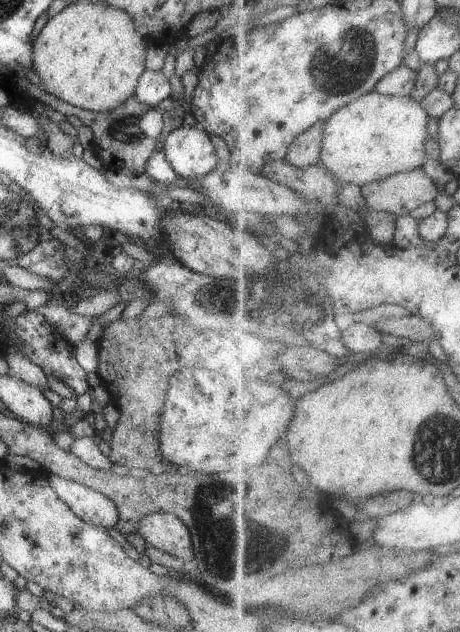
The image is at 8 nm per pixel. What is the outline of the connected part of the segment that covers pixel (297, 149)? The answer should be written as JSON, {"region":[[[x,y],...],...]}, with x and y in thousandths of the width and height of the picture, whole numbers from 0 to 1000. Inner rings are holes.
{"region":[[[698,191],[685,201],[663,207],[635,228],[624,253],[648,264],[698,259],[709,193]]]}

